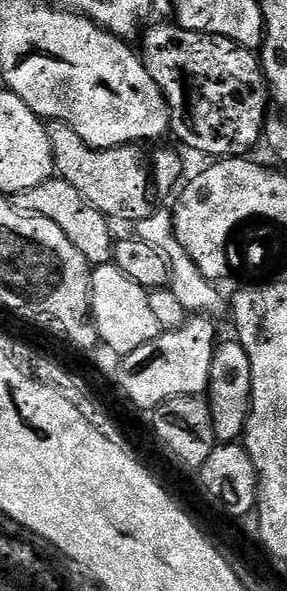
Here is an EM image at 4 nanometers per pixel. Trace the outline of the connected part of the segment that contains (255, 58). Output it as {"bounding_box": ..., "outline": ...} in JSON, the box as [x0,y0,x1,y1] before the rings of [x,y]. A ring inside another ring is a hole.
{"bounding_box":[142,22,269,158],"outline":[[[175,22],[152,23],[142,33],[142,40],[143,64],[167,99],[171,111],[171,132],[181,143],[188,144],[195,152],[211,156],[207,158],[243,158],[255,143],[260,143],[269,112],[269,93],[260,57],[252,49],[229,38],[186,32]]]}

